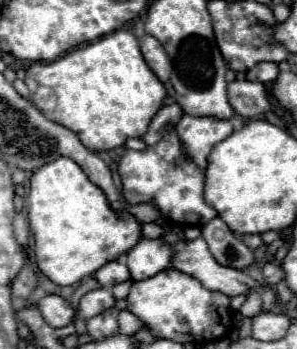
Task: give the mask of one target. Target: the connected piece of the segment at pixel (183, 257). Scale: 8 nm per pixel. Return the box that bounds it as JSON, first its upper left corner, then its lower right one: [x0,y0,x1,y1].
[172,238,276,312]

